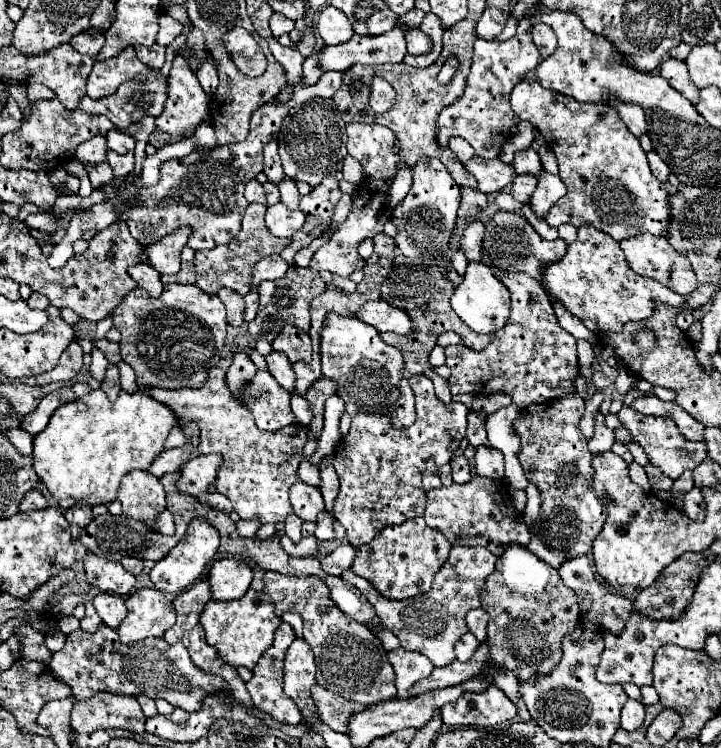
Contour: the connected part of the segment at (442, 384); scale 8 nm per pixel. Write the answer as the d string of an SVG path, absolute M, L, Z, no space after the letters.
M434 369L424 371L424 375L432 379L434 389L436 389L436 397L438 397L442 403L446 403L446 405L448 405L448 403L450 403L450 399L452 399L452 395L450 395L450 387L448 387L448 381L446 381L446 379L442 379L440 375L436 375L436 373L434 373Z

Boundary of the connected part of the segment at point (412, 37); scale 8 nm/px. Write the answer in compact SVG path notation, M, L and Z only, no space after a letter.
M410 29L410 31L406 31L406 47L408 47L410 55L422 55L432 49L432 43L430 43L428 35L422 33L420 29Z

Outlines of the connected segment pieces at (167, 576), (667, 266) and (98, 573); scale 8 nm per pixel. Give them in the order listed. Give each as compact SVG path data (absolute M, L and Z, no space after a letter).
M192 519L184 539L170 551L170 555L160 559L156 563L156 567L150 571L150 579L152 579L154 587L164 591L164 593L168 593L168 595L182 593L186 587L190 587L204 573L206 565L210 563L210 559L218 551L218 543L220 543L220 535L218 535L218 531L208 521Z
M644 233L644 235L636 235L636 237L620 241L620 247L626 255L628 267L634 273L656 279L662 285L676 291L678 295L690 295L696 289L696 275L694 275L694 269L692 269L690 261L684 255L680 255L678 251L674 251L674 247L670 247L666 237L654 237L654 235Z
M88 553L84 559L84 571L88 577L88 583L120 597L126 597L132 593L136 577L130 575L118 561L100 559L94 553Z

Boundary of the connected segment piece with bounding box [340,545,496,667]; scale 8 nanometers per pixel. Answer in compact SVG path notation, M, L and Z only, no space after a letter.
M454 545L450 557L434 577L430 591L402 601L392 601L378 595L378 591L374 591L374 587L366 579L356 575L352 569L346 569L340 577L352 583L370 601L382 625L400 639L400 647L426 655L434 663L434 667L444 667L454 661L454 643L468 631L464 621L466 613L482 605L480 593L486 585L486 577L494 571L494 565L496 557L488 549Z

